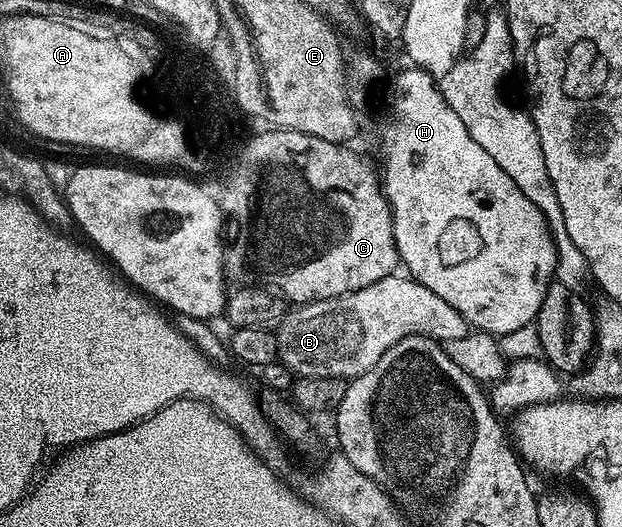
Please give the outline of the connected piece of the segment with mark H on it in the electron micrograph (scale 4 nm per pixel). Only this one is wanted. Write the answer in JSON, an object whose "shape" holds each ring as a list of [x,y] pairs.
{"shape":[[[408,68],[394,79],[393,86],[389,89],[389,122],[381,129],[381,161],[379,160],[379,176],[385,198],[389,200],[389,209],[393,213],[393,234],[400,264],[403,269],[405,265],[404,272],[427,287],[427,291],[435,291],[435,295],[439,295],[443,303],[451,303],[451,307],[455,307],[455,311],[459,311],[459,315],[463,315],[463,319],[467,319],[474,330],[505,339],[508,333],[517,333],[528,325],[530,328],[536,322],[537,312],[554,280],[553,272],[557,266],[553,236],[547,227],[543,211],[539,211],[539,207],[535,207],[535,203],[531,203],[531,199],[527,199],[527,195],[523,195],[523,191],[519,191],[515,183],[511,183],[511,175],[507,175],[507,171],[503,171],[503,167],[499,167],[499,163],[495,163],[495,159],[491,159],[491,155],[487,155],[487,151],[483,151],[483,147],[479,147],[479,143],[471,139],[467,127],[463,127],[463,119],[459,119],[459,115],[455,115],[455,111],[443,99],[433,74],[426,69]]]}

